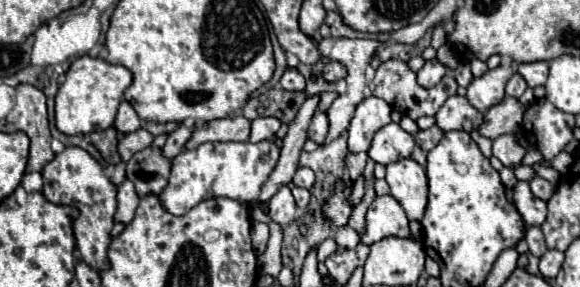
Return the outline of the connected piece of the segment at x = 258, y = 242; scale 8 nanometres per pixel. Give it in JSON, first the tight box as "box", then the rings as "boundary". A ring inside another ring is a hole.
{"box":[252,221,268,255],"boundary":[[[256,221],[252,225],[252,245],[256,255],[262,255],[266,251],[266,243],[268,243],[268,225]]]}

